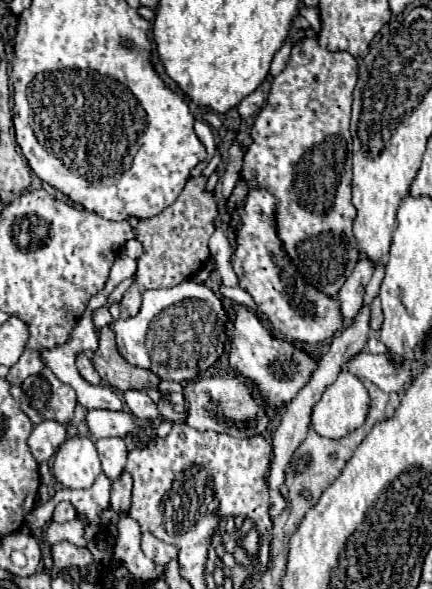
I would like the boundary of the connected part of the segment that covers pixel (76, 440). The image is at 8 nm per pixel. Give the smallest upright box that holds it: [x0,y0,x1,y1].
[53,436,101,488]

